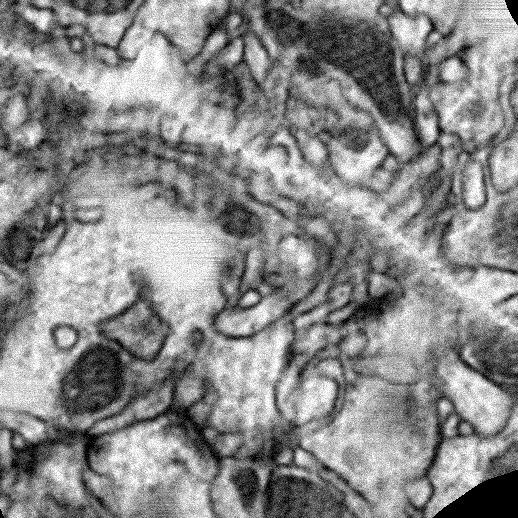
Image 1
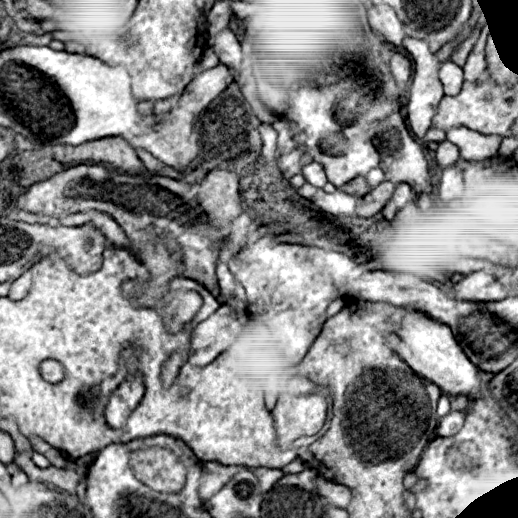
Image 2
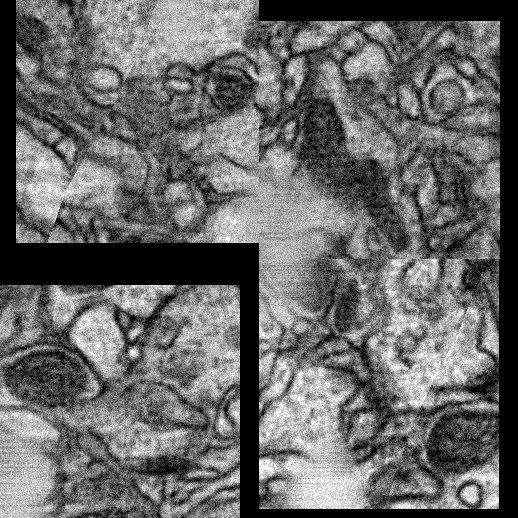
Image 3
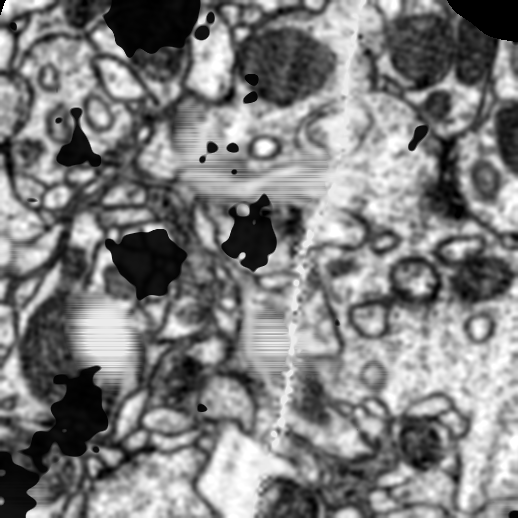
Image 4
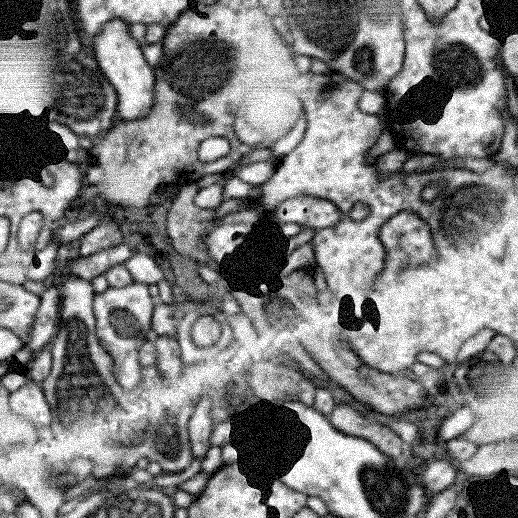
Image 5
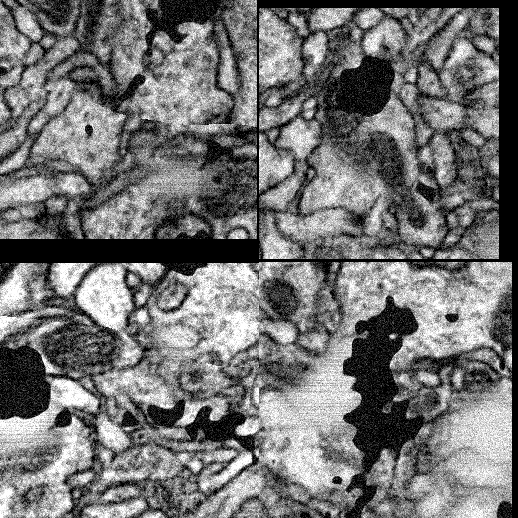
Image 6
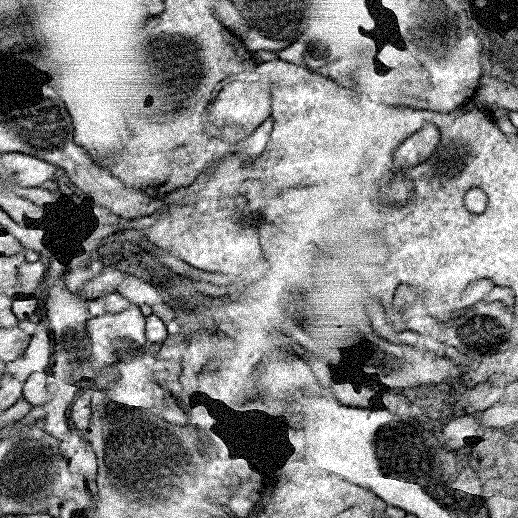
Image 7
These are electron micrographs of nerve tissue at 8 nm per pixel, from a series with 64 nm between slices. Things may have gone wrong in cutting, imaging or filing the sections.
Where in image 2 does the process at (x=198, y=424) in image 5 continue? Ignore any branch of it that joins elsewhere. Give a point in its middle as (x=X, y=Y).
(x=227, y=48)

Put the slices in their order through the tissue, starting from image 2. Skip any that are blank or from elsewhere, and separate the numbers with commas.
2, 7, 4, 5, 1, 3, 6

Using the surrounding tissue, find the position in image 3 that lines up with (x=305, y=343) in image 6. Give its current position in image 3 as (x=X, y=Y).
(x=48, y=74)

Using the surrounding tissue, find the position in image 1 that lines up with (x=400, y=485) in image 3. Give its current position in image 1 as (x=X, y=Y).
(x=135, y=318)

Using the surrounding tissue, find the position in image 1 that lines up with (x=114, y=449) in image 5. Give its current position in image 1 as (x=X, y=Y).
(x=325, y=0)

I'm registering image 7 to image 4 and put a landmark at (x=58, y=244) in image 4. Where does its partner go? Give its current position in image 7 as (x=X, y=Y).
(x=49, y=342)

